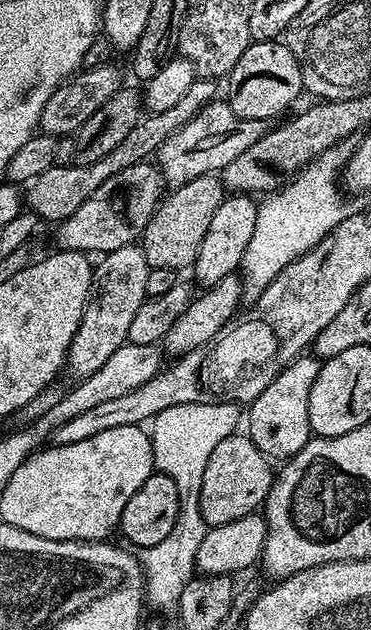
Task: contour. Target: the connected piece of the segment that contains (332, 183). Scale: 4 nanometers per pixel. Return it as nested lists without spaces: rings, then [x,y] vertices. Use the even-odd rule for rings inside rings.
[[[349,142],[337,143],[320,158],[312,160],[285,187],[267,194],[258,203],[256,230],[252,232],[252,241],[248,241],[240,268],[247,296],[258,296],[282,270],[292,265],[292,261],[312,250],[328,232],[346,219],[348,208],[342,200],[340,176],[350,159],[351,150]]]

